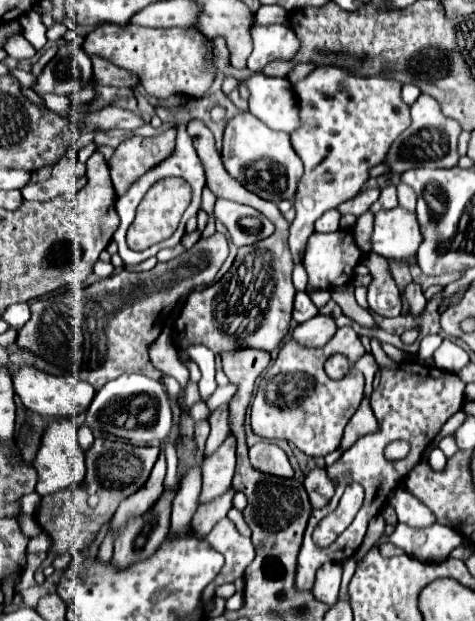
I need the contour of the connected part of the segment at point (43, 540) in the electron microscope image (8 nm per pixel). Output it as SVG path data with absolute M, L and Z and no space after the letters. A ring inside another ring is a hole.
M40 534L40 536L34 536L34 538L30 540L28 552L34 552L34 554L38 554L38 552L48 552L50 546L52 546L50 538L48 538L46 534Z

